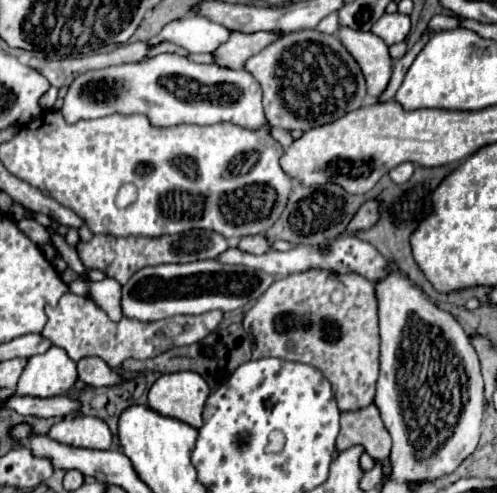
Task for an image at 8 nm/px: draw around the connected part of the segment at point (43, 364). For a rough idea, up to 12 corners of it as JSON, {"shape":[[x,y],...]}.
{"shape":[[54,346],[28,358],[16,396],[64,396],[76,364]]}

